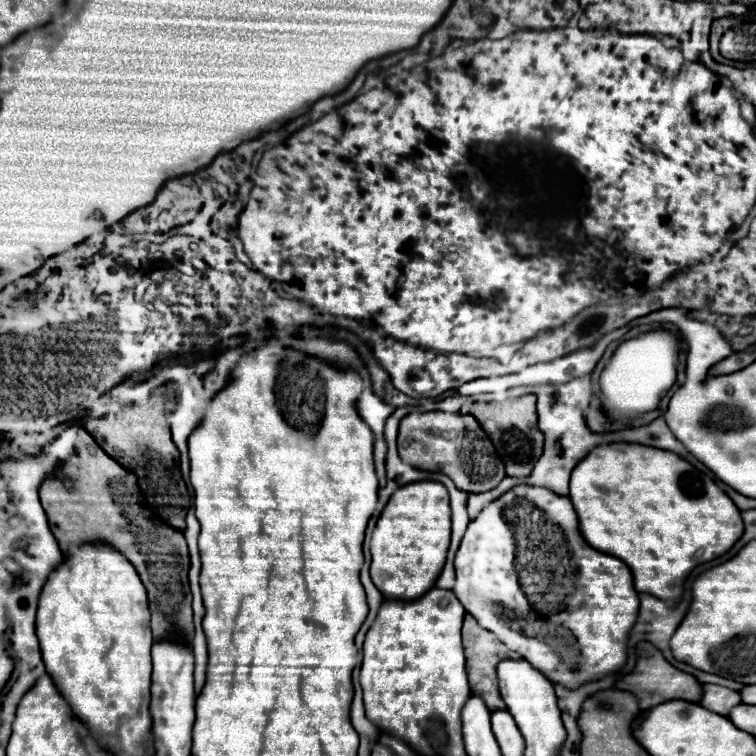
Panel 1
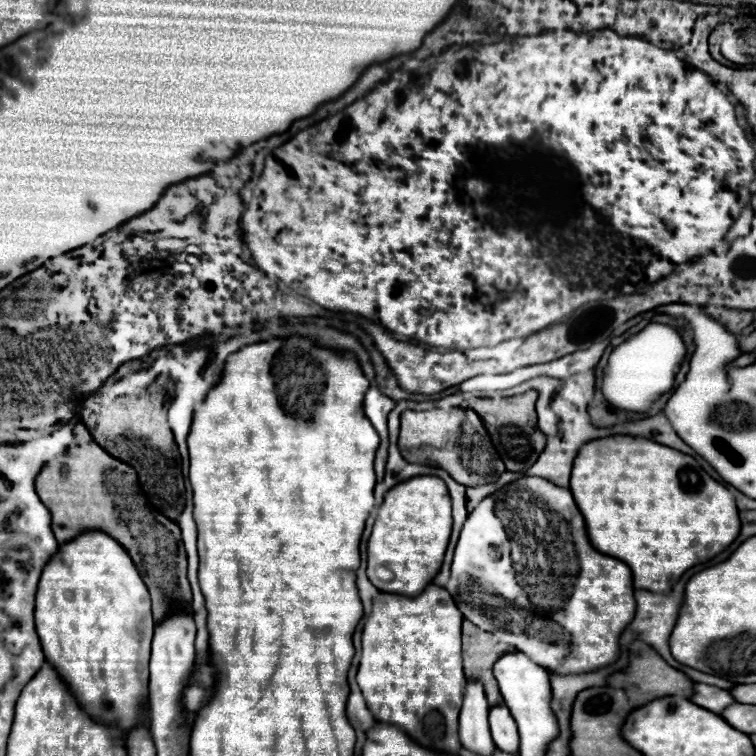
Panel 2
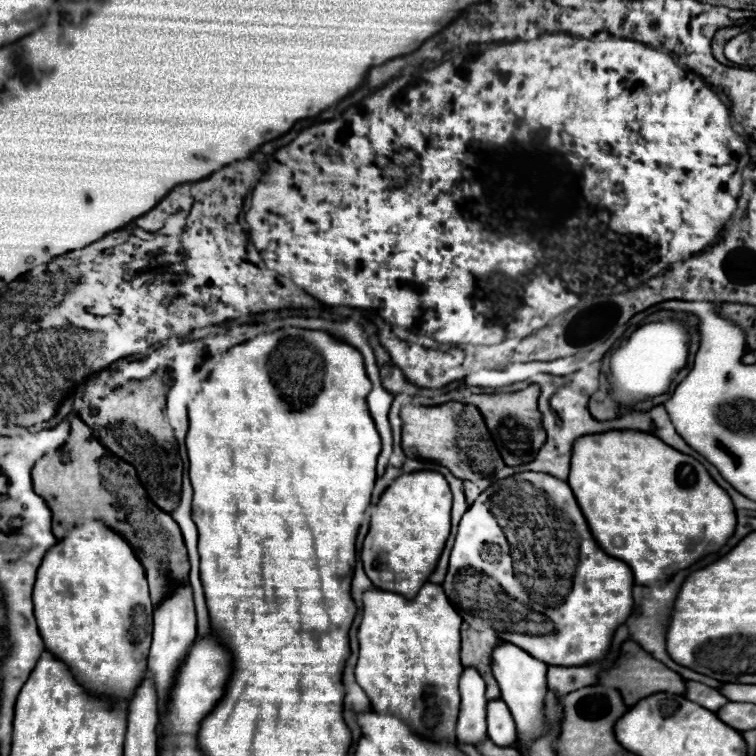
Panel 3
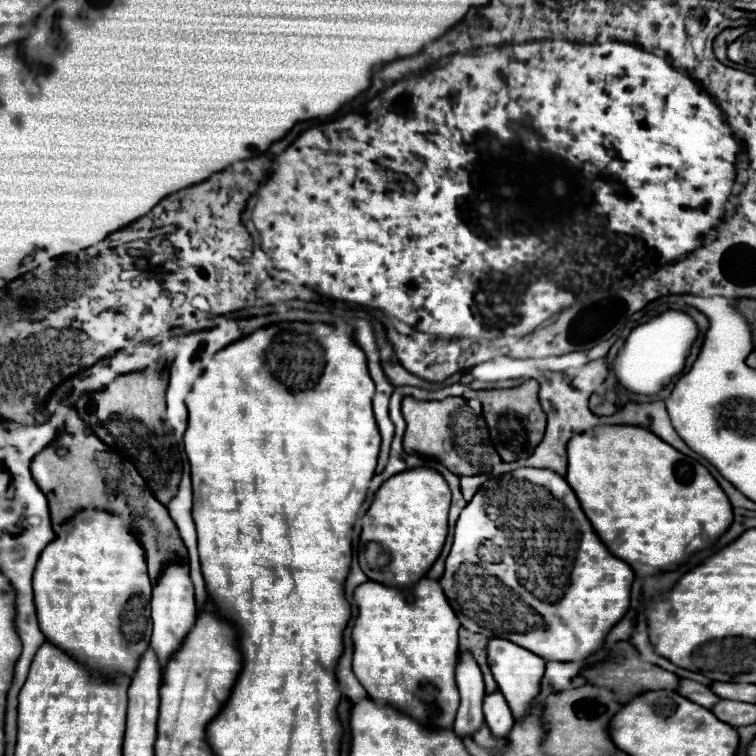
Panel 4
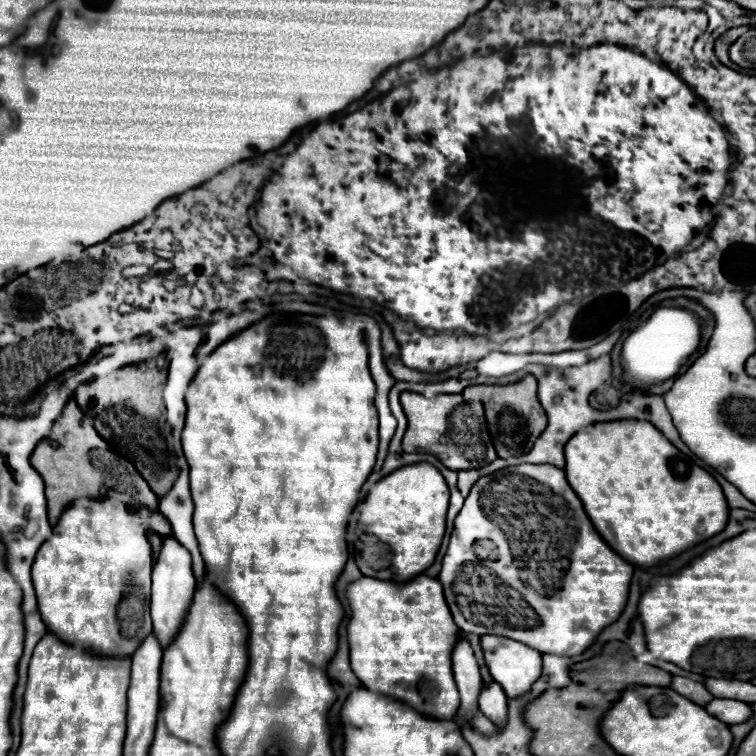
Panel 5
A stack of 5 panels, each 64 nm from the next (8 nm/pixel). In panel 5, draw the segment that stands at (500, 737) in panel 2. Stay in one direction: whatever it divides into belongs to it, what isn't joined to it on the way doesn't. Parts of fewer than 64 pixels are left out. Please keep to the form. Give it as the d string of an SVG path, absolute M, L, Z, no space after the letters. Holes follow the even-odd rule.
M484 682L482 684L482 690L480 690L480 696L478 696L478 704L480 704L480 710L496 724L496 726L502 726L506 722L506 700L508 696L504 694L502 686L498 682Z

